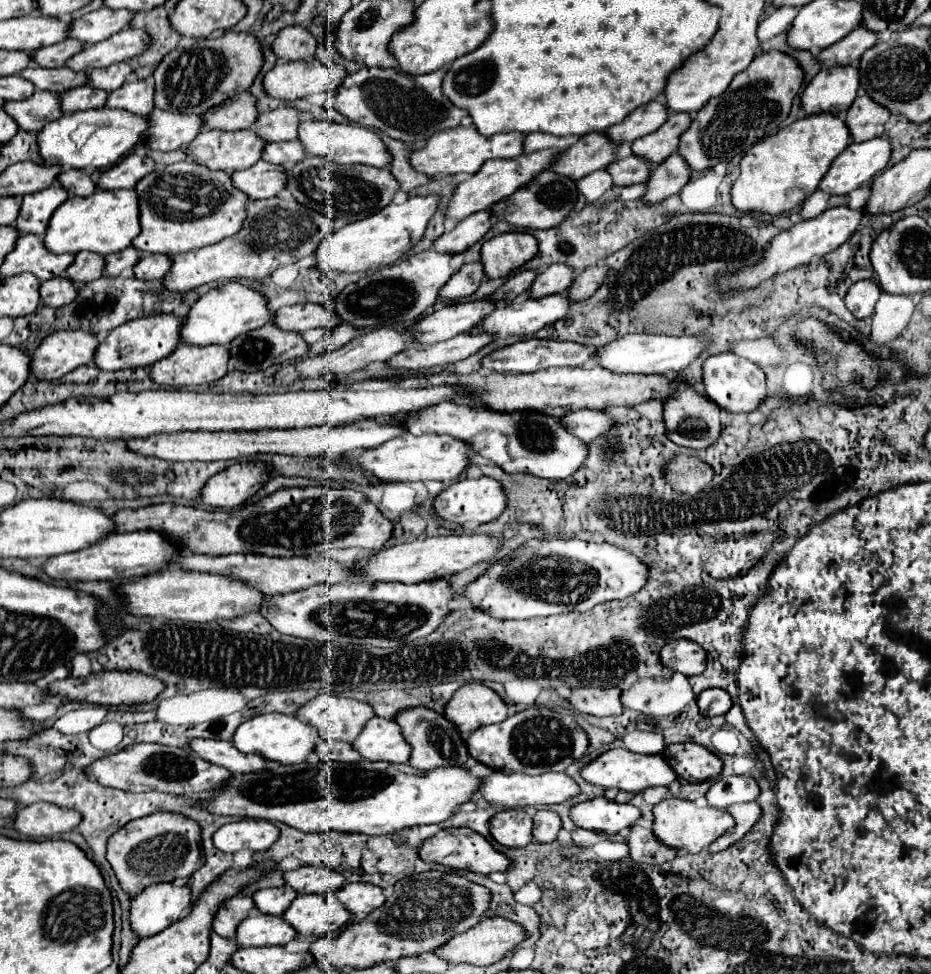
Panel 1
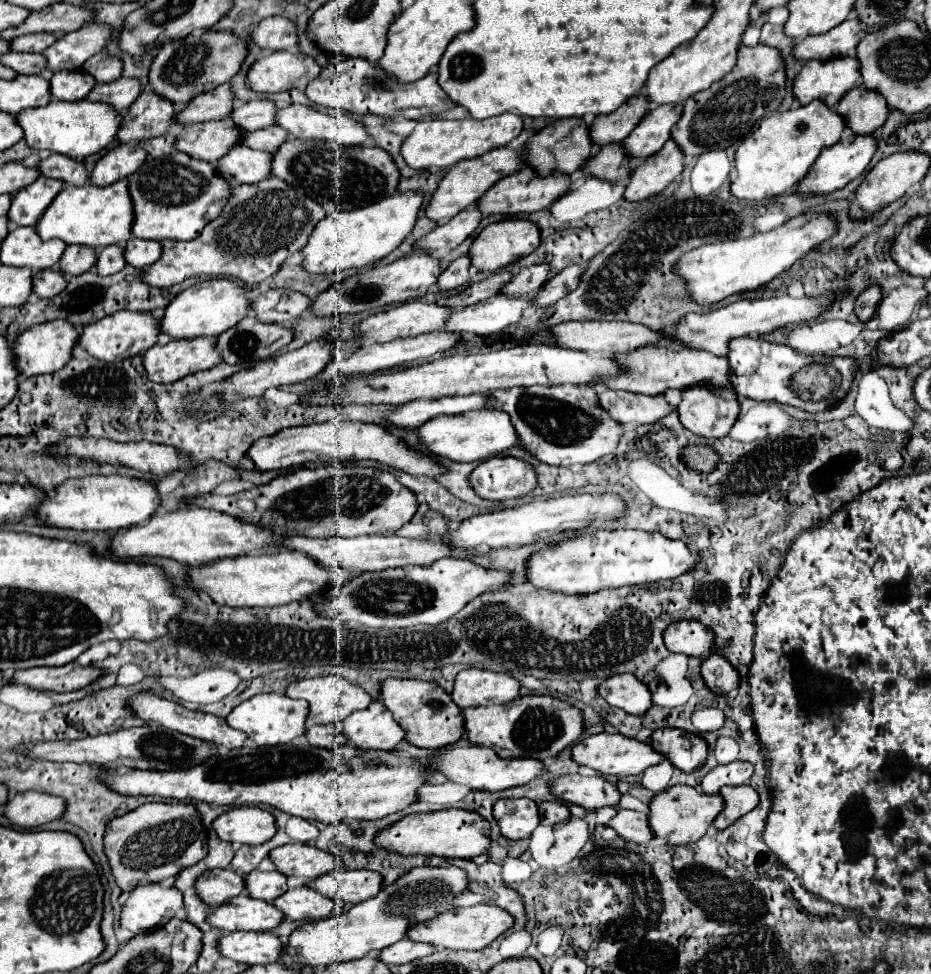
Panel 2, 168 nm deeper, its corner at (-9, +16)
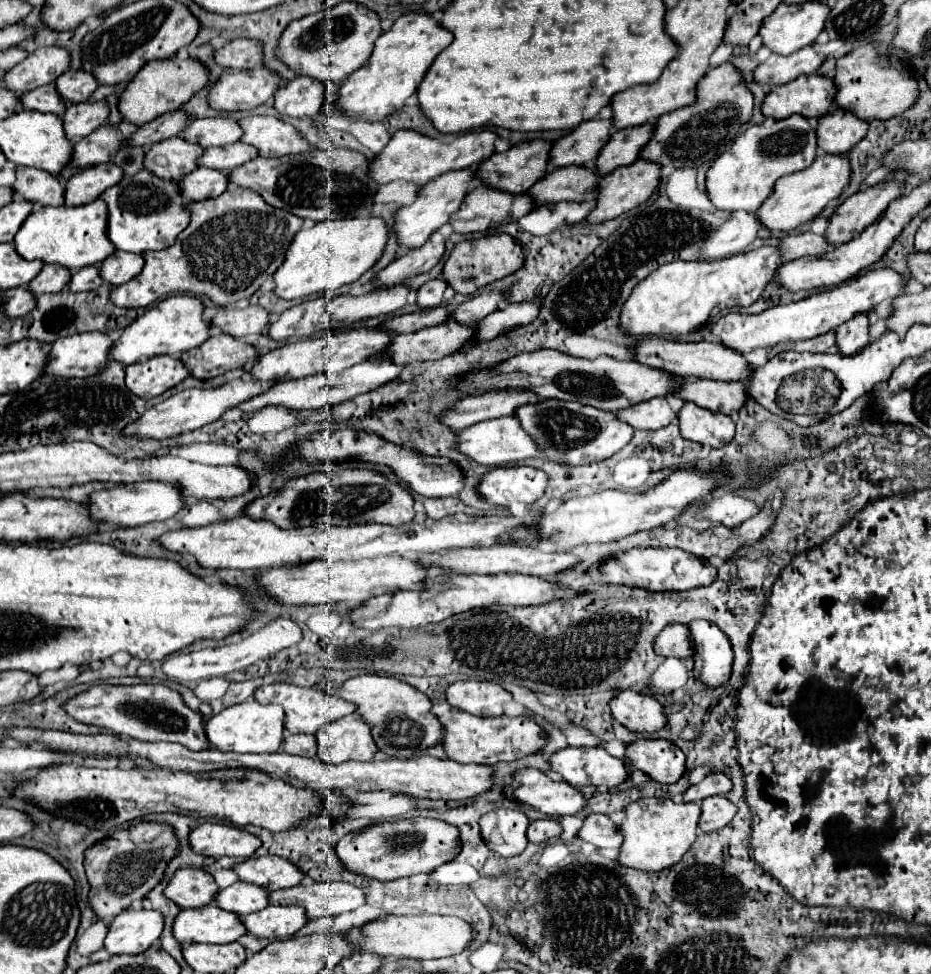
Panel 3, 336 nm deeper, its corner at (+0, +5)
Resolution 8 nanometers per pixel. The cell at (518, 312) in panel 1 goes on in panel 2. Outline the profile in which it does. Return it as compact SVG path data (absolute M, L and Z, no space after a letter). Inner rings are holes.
M496 294L480 304L472 304L462 310L454 310L446 320L444 332L452 332L458 336L476 334L476 336L492 336L506 326L518 322L526 308L532 306L532 300L524 298L508 298Z

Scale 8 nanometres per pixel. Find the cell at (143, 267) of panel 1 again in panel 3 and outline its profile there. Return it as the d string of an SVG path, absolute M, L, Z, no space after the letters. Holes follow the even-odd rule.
M115 251L99 265L103 281L115 287L131 281L135 275L139 275L141 269L143 269L143 257L127 251Z

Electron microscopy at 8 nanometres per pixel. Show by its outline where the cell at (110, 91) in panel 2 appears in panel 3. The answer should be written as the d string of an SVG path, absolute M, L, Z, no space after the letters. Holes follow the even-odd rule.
M107 101L75 103L63 115L67 139L71 143L77 143L79 139L87 137L97 127L105 125L107 119L109 119L109 103Z

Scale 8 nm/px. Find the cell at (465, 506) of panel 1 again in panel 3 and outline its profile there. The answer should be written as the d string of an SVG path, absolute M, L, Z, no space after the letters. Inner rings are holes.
M495 467L487 471L479 483L481 497L491 507L509 507L513 501L525 505L543 497L547 475L533 467Z

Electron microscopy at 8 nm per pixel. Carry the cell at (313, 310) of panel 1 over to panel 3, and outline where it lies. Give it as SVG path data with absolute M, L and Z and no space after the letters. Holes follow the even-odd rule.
M247 305L243 309L239 307L231 307L231 309L223 309L215 315L215 319L211 321L213 327L221 329L223 333L229 333L237 339L249 337L249 335L263 335L269 331L269 311L259 307L259 305Z

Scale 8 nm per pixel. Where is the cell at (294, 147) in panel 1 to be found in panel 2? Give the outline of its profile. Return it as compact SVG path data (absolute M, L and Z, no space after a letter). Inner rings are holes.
M268 126L256 132L244 132L240 136L240 144L254 148L254 150L262 150L262 152L276 152L276 148L288 138L288 134L282 128L276 126Z

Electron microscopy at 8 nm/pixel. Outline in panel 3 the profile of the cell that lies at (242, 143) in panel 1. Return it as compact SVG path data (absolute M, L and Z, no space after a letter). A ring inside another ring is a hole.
M171 137L167 141L155 143L145 155L145 169L161 179L183 179L199 167L199 143L187 143L187 139Z

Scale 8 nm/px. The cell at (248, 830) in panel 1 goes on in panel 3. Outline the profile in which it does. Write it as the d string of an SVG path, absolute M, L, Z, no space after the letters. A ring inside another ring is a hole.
M207 821L189 835L191 849L199 855L213 859L219 857L243 857L249 859L259 849L259 837L243 827L229 823Z

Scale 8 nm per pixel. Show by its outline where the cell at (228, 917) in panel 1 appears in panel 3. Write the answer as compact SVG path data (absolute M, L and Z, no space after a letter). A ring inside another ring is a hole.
M179 869L171 879L165 895L181 909L199 909L215 899L219 885L203 869Z

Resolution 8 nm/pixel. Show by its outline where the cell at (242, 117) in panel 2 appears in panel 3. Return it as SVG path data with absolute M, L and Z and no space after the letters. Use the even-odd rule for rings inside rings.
M215 117L215 119L195 119L187 129L183 131L183 137L187 141L199 143L203 147L215 147L215 145L229 145L235 141L241 141L243 129L239 127L237 119L231 117Z

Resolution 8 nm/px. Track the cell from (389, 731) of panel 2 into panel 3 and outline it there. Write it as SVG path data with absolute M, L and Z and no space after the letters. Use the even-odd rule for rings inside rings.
M359 713L327 723L317 733L317 758L329 765L345 761L371 761L377 753L371 729Z

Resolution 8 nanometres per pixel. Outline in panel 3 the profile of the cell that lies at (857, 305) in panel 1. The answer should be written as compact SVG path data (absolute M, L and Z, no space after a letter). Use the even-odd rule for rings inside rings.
M867 313L855 315L855 319L849 319L843 323L843 327L837 327L837 345L843 355L859 353L869 343L869 317Z

